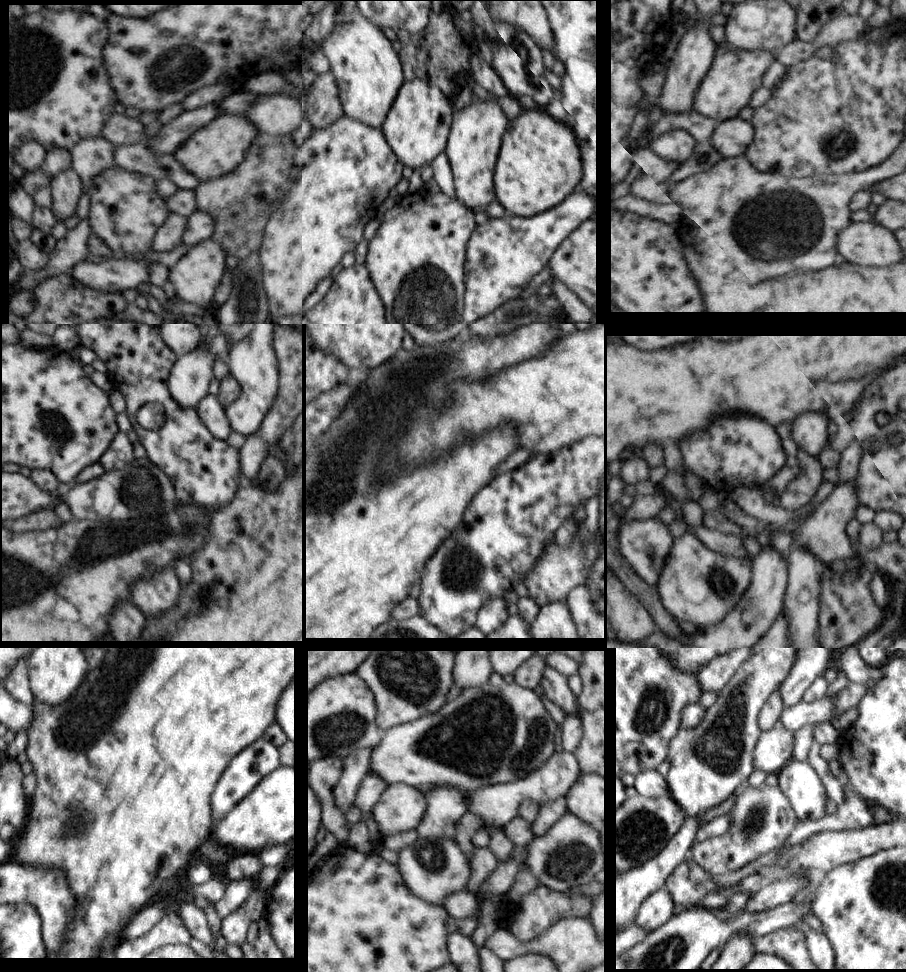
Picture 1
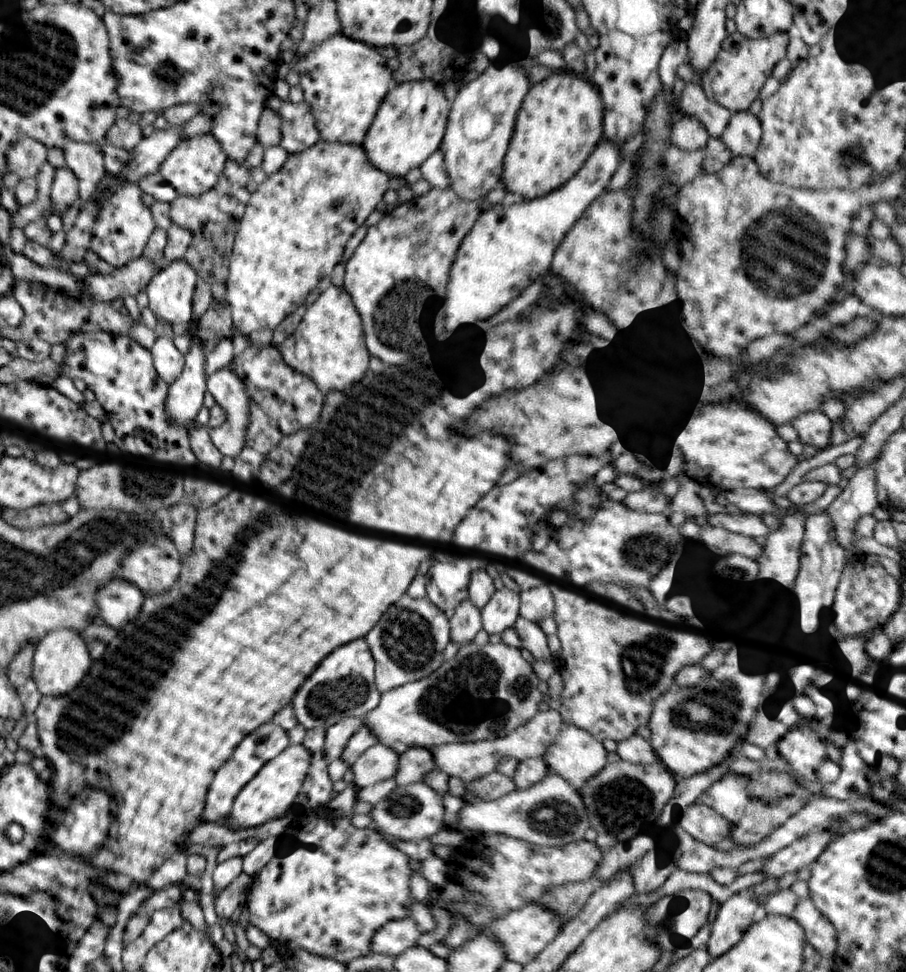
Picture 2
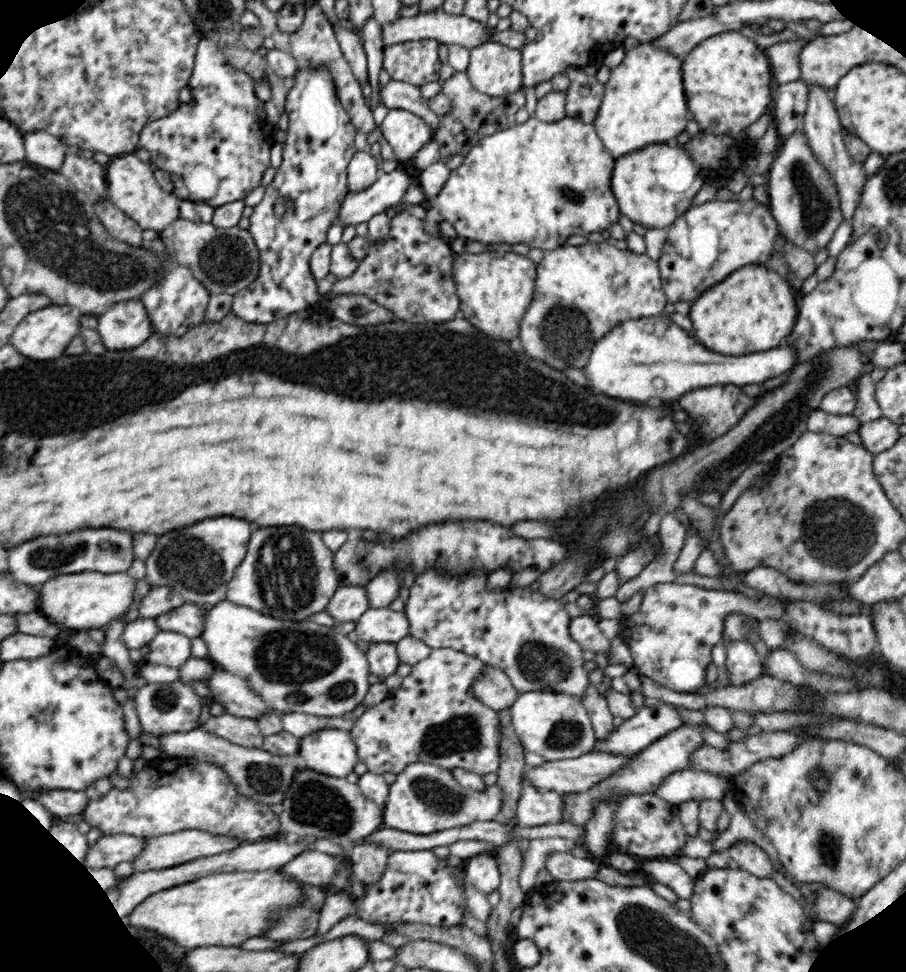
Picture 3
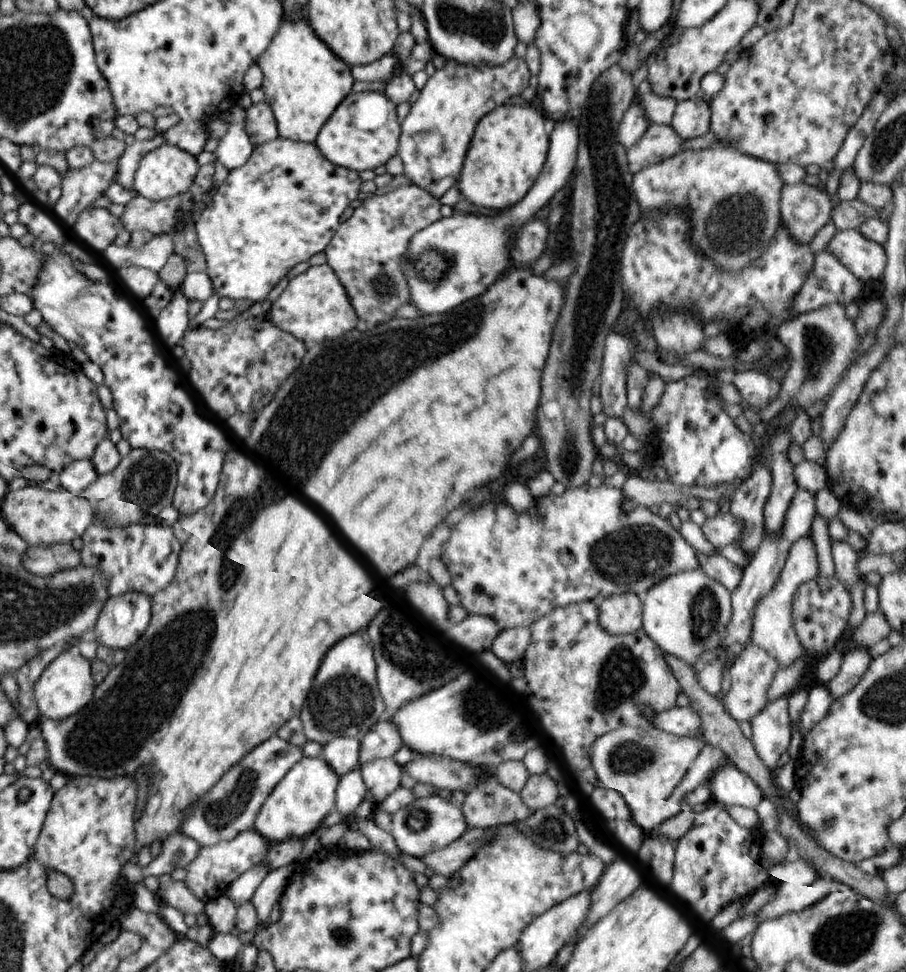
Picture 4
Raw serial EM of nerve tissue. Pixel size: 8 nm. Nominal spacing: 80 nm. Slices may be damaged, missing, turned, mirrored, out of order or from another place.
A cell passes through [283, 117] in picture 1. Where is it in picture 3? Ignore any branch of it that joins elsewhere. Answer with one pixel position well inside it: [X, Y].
[585, 0]

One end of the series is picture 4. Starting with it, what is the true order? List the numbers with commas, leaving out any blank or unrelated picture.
4, 3, 2, 1

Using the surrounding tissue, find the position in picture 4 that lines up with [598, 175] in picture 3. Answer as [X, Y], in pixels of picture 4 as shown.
[320, 164]

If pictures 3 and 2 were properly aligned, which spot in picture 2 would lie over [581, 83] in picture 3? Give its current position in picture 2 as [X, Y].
[274, 113]

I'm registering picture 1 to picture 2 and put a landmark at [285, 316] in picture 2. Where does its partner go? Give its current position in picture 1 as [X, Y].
[302, 295]

